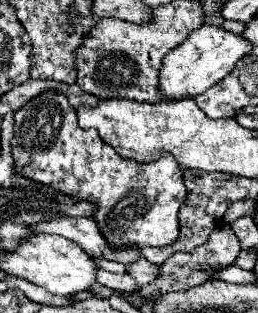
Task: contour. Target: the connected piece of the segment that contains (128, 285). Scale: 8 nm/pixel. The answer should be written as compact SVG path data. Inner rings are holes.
M99 271L97 283L105 285L109 289L115 289L115 291L125 291L125 293L139 289L139 283L131 275L115 275L115 273L109 273L109 271Z

